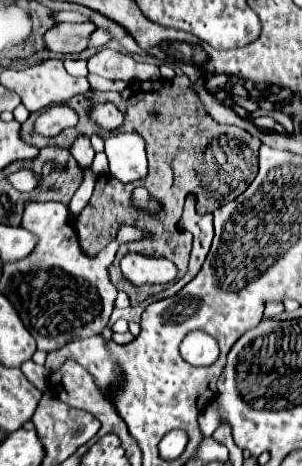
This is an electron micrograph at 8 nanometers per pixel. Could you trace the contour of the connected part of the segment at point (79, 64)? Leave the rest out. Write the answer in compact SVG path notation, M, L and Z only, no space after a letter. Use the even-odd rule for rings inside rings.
M65 59L67 73L73 77L85 77L87 75L87 61L85 59Z

